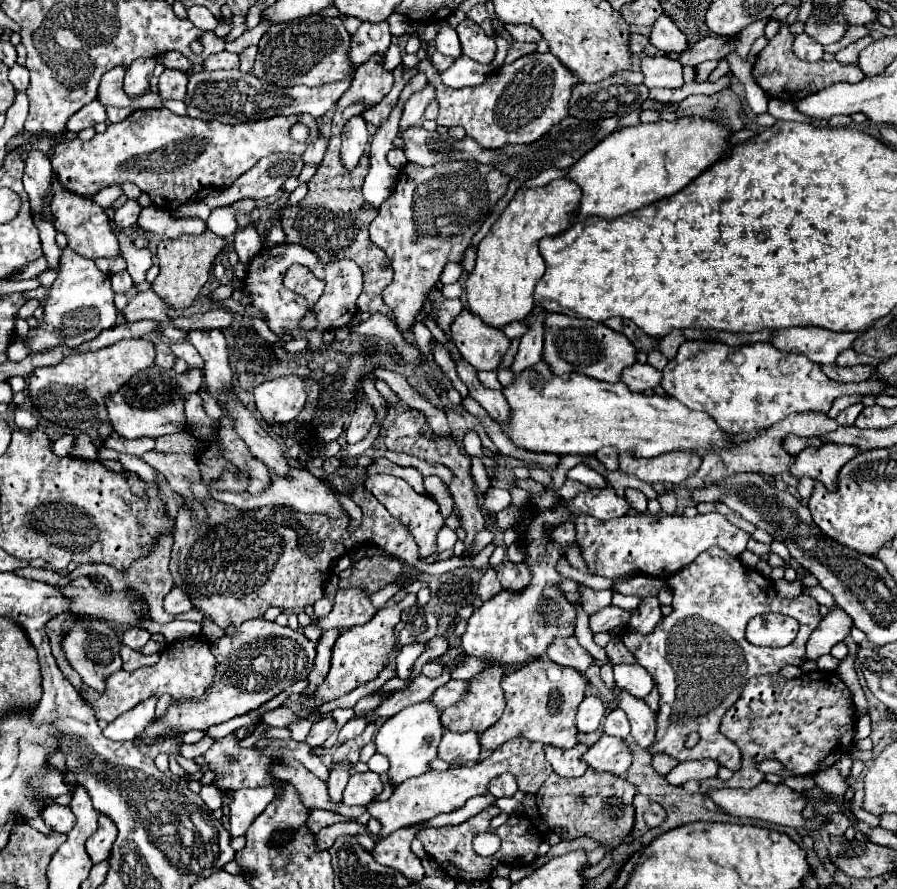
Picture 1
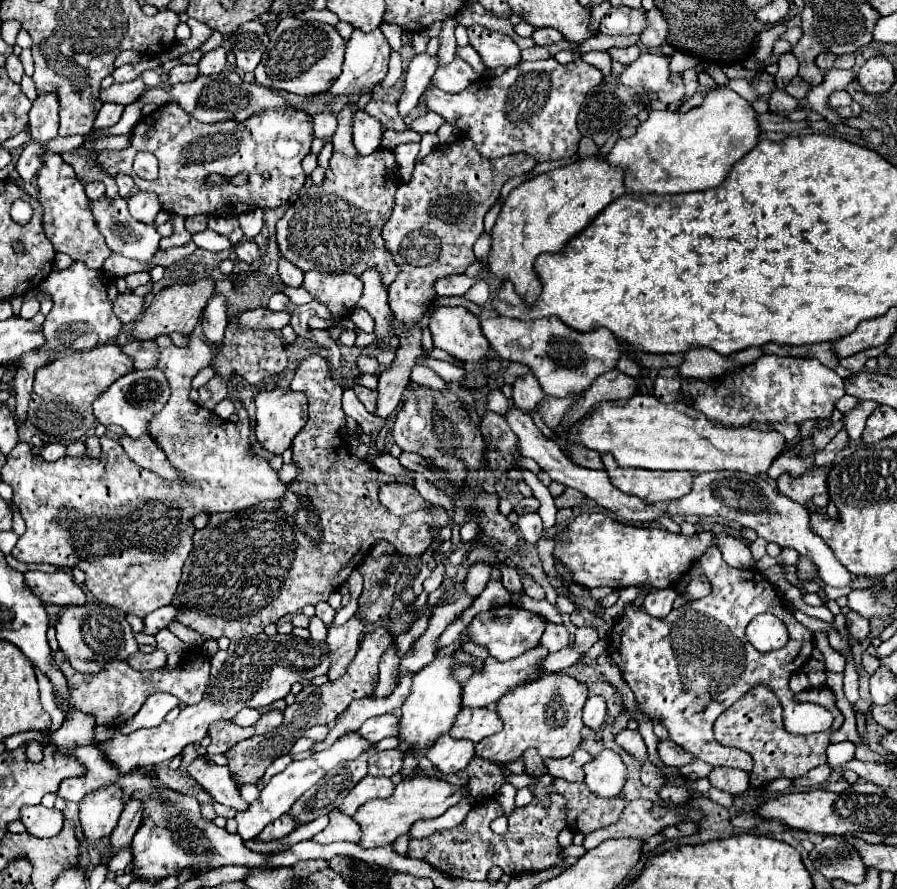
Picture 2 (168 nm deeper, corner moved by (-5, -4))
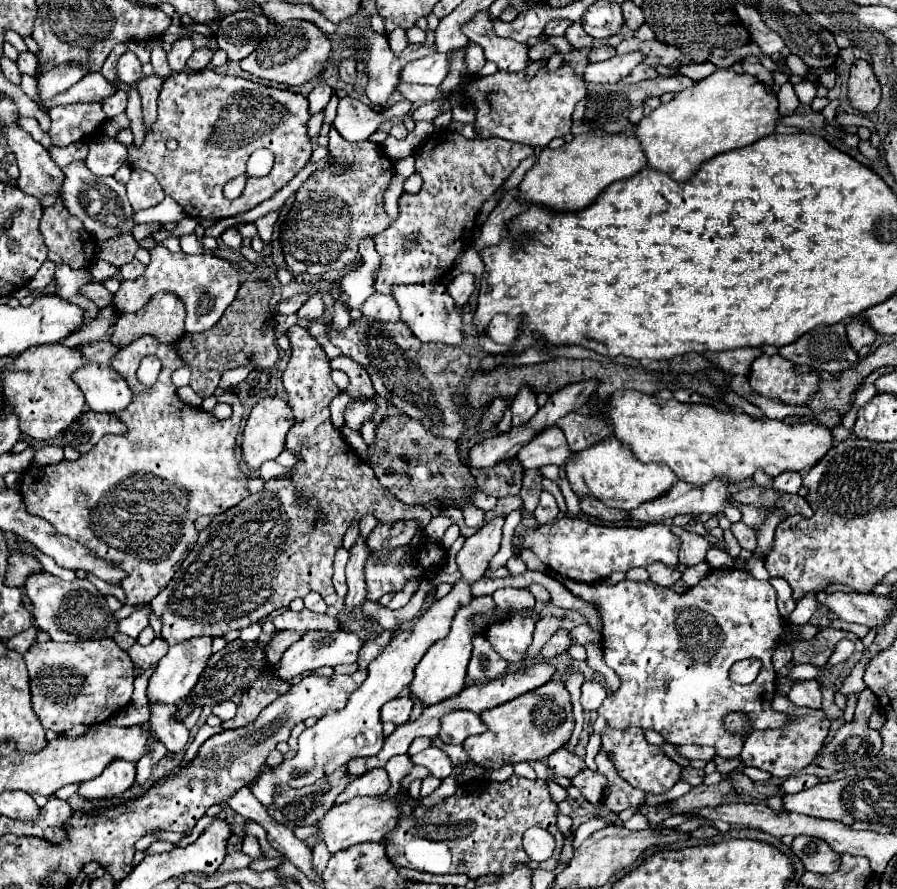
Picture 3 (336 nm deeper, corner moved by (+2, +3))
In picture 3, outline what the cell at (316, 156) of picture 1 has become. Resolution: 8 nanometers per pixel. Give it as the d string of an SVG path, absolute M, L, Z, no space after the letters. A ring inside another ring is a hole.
M324 81L322 83L318 83L312 91L310 91L310 95L308 95L308 109L310 109L310 115L316 115L316 113L320 113L320 111L324 111L324 107L326 107L326 103L330 101L330 97L332 97L332 87L330 85L326 85Z

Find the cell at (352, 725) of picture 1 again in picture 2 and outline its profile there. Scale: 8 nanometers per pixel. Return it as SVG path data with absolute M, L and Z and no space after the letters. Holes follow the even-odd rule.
M383 714L383 716L373 716L369 718L361 730L359 730L367 740L379 742L385 736L399 736L399 718L395 714Z

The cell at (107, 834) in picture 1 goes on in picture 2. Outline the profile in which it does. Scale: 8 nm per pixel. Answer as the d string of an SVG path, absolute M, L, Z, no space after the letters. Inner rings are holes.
M101 786L95 794L87 794L79 802L79 820L83 834L97 842L113 832L123 812L123 792L119 786Z

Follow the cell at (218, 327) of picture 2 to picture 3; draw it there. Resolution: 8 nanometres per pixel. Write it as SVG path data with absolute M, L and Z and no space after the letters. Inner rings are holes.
M162 245L150 249L150 255L152 261L140 279L122 281L118 293L114 295L116 309L120 313L134 313L158 291L170 291L170 293L178 293L178 297L186 305L186 333L202 333L214 327L222 317L222 313L226 311L226 307L236 297L236 291L240 287L238 267L214 255L170 253Z

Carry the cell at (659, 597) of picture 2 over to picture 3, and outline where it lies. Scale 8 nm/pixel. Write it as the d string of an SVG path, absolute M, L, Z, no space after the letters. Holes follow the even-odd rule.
M660 563L648 567L648 573L650 573L650 581L654 581L660 587L672 587L680 579L678 569L670 569L670 567L664 567Z

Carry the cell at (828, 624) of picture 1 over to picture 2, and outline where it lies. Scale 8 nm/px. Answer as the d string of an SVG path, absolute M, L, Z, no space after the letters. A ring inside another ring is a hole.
M853 610L847 612L847 626L853 638L857 640L865 640L871 634L871 622L869 618L863 618L861 614L855 614Z

